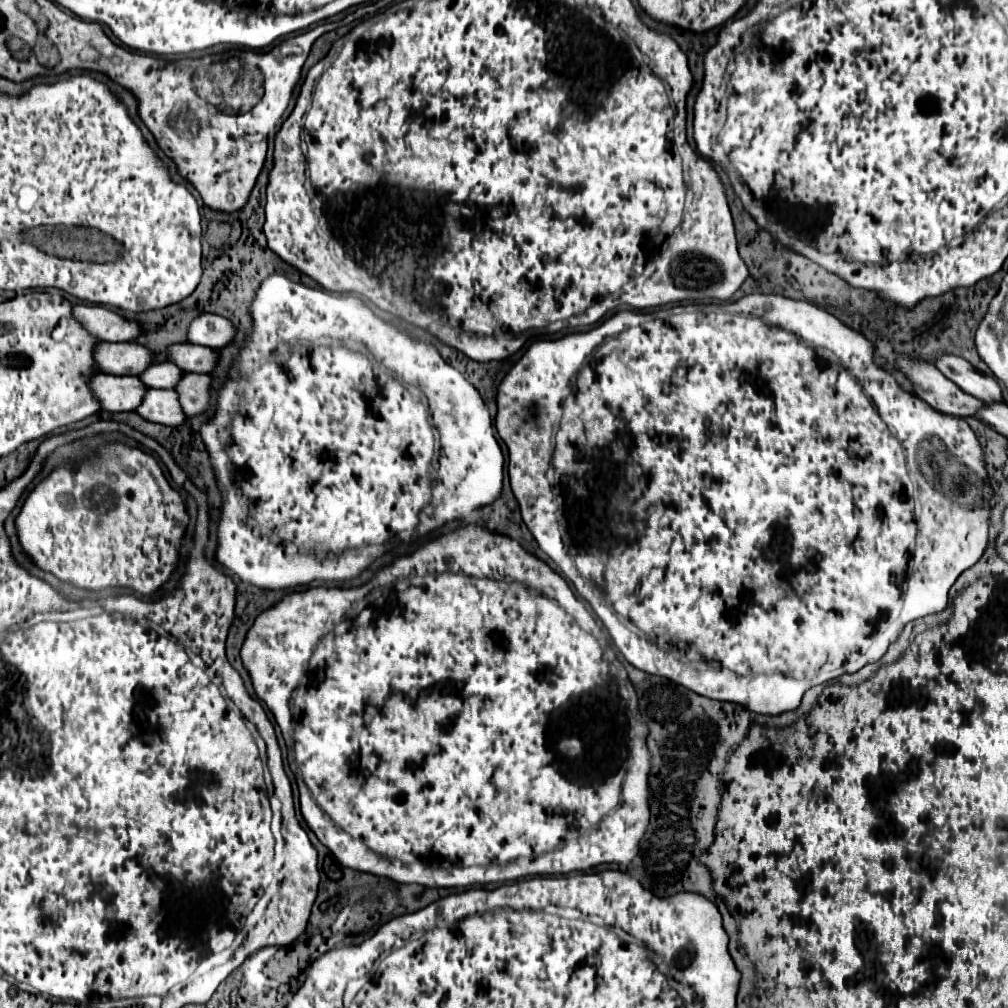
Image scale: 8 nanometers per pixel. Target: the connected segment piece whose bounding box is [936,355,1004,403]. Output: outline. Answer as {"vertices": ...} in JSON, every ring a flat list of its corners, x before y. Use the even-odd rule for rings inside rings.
{"vertices":[[942,355,936,361,938,371,942,371,950,381,954,381,962,391,986,401,1000,401,1004,403,1002,389,998,381,990,375,978,373,966,359,956,355]]}

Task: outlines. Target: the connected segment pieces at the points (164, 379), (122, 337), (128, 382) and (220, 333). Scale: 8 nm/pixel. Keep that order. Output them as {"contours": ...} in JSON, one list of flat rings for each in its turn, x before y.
{"contours":[[[168,361,168,363,150,365,150,367,140,375,140,379,142,379,148,387,154,387,154,389,174,389,174,387,176,387,176,381,180,381,182,375,184,375,184,371]],[[76,305,72,313,100,341,132,341,140,335,136,321,128,321,106,307]],[[98,373,90,385,104,411,136,411,148,391,138,377,116,377,106,373]],[[202,313,200,317,196,317,188,331,188,339,192,343,206,345,212,349,222,349,230,345,234,341,234,335,236,335,234,325,228,319,212,313]]]}

